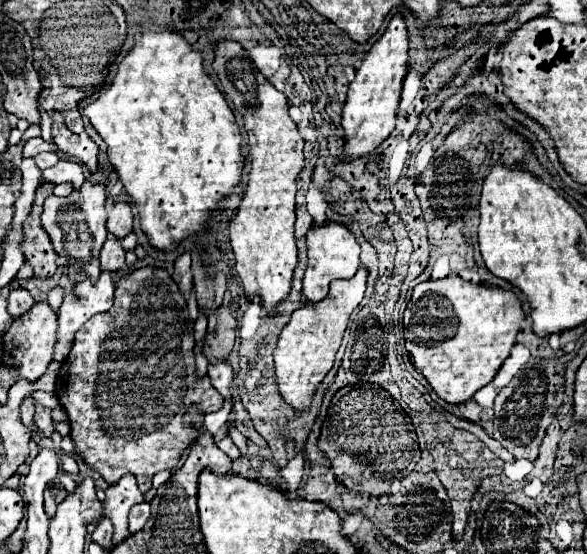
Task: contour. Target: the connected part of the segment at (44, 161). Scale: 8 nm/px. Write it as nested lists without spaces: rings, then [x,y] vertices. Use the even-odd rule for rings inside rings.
[[[39,153],[33,157],[33,161],[41,167],[41,169],[47,169],[47,167],[53,167],[57,161],[59,161],[59,155],[57,153]]]

